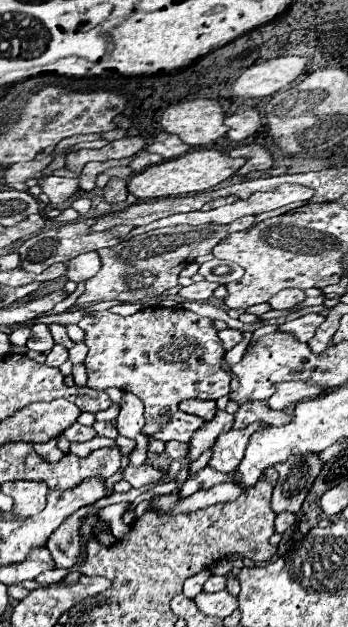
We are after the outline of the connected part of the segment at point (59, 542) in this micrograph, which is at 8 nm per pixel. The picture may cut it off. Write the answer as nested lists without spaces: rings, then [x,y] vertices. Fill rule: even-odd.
[[[145,487],[145,489],[131,489],[127,493],[111,493],[109,497],[103,497],[103,499],[99,499],[93,505],[81,507],[71,517],[67,517],[53,531],[53,535],[47,541],[47,549],[51,551],[51,557],[55,561],[55,569],[71,569],[73,565],[77,565],[79,551],[81,551],[81,545],[79,545],[79,539],[81,539],[79,529],[81,529],[85,517],[97,515],[99,509],[103,509],[107,505],[113,505],[113,503],[119,503],[119,501],[135,501],[147,489],[149,487]]]

